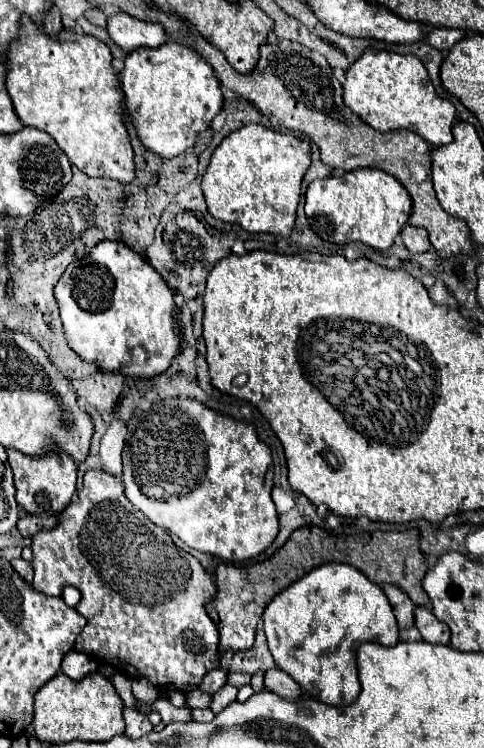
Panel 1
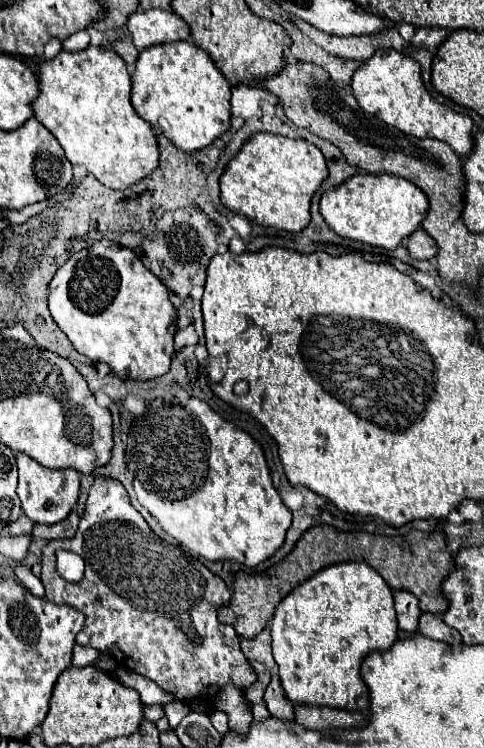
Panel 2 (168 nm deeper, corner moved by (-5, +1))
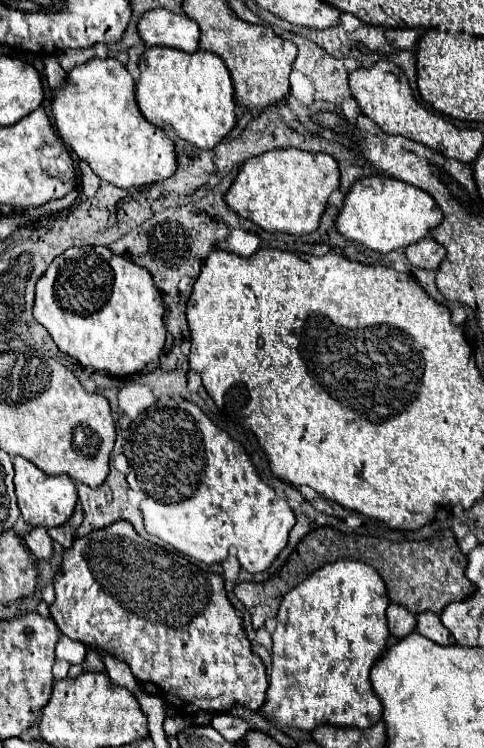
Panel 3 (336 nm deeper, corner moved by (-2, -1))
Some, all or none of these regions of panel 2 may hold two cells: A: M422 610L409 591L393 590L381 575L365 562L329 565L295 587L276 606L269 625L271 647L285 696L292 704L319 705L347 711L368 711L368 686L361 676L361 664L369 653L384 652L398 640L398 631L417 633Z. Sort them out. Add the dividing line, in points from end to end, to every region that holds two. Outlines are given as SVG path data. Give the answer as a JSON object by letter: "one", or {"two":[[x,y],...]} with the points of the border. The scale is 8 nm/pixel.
{"A":{"two":[[393,590],[393,606],[399,629]]}}

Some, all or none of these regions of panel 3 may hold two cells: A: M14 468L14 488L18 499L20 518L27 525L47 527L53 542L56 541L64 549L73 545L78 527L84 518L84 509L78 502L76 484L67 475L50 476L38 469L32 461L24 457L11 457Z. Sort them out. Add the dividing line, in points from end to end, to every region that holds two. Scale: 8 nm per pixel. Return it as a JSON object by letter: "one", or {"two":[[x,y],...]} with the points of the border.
{"A":{"two":[[78,502],[67,520],[58,526],[48,528]]}}

